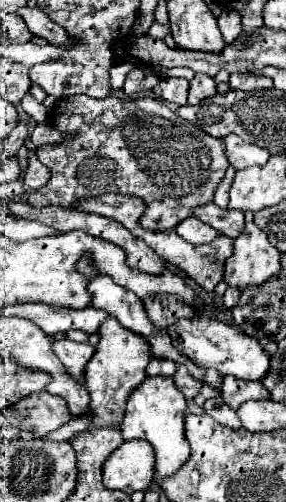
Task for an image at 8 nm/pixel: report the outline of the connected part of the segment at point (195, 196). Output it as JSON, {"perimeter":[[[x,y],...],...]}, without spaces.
{"perimeter":[[[70,95],[66,99],[56,99],[56,103],[50,107],[48,121],[52,121],[56,131],[62,131],[64,139],[62,143],[46,143],[46,147],[38,147],[36,151],[38,159],[50,169],[52,177],[44,187],[28,195],[28,203],[32,207],[74,207],[74,203],[82,199],[104,193],[124,193],[140,197],[146,203],[146,209],[138,221],[142,229],[170,231],[182,219],[192,217],[196,207],[214,199],[214,191],[228,169],[224,145],[220,139],[210,137],[192,123],[186,123],[186,119],[178,117],[166,103],[150,95],[140,95],[136,99],[120,99],[114,95],[104,99]]]}

